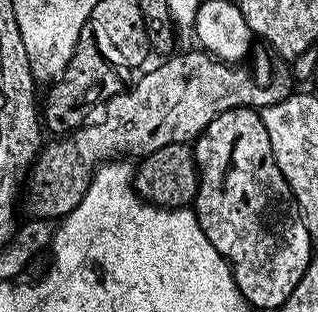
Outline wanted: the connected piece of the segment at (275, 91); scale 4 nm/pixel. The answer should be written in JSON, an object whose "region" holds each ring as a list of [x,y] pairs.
{"region":[[[193,49],[194,51],[186,51],[183,55],[179,53],[171,54],[169,57],[161,60],[162,64],[159,65],[155,71],[150,71],[147,75],[142,75],[135,81],[134,87],[127,86],[125,89],[118,92],[117,95],[113,95],[107,98],[105,101],[99,102],[90,110],[90,117],[80,127],[75,127],[73,130],[65,132],[61,137],[54,137],[54,140],[47,142],[45,146],[37,154],[37,159],[34,160],[33,166],[28,172],[28,185],[30,181],[30,196],[25,196],[24,207],[31,212],[29,213],[35,219],[48,219],[53,221],[61,221],[66,218],[68,213],[72,213],[72,209],[76,209],[76,205],[80,205],[80,201],[84,197],[84,193],[88,193],[88,185],[90,184],[90,178],[94,176],[96,168],[104,163],[117,160],[119,157],[130,157],[126,155],[134,155],[133,157],[141,157],[144,155],[151,155],[156,153],[156,149],[164,149],[164,145],[176,145],[177,143],[189,143],[193,144],[201,135],[202,130],[208,125],[212,125],[212,121],[216,121],[216,117],[220,117],[220,113],[228,113],[232,109],[237,107],[253,107],[255,109],[261,109],[278,103],[282,99],[287,99],[292,93],[292,87],[290,87],[290,71],[285,62],[279,61],[269,50],[258,49],[253,52],[252,64],[254,68],[251,69],[250,75],[245,71],[245,66],[231,65],[228,63],[221,63],[220,60],[214,58],[212,55],[206,54],[201,49]]]}

